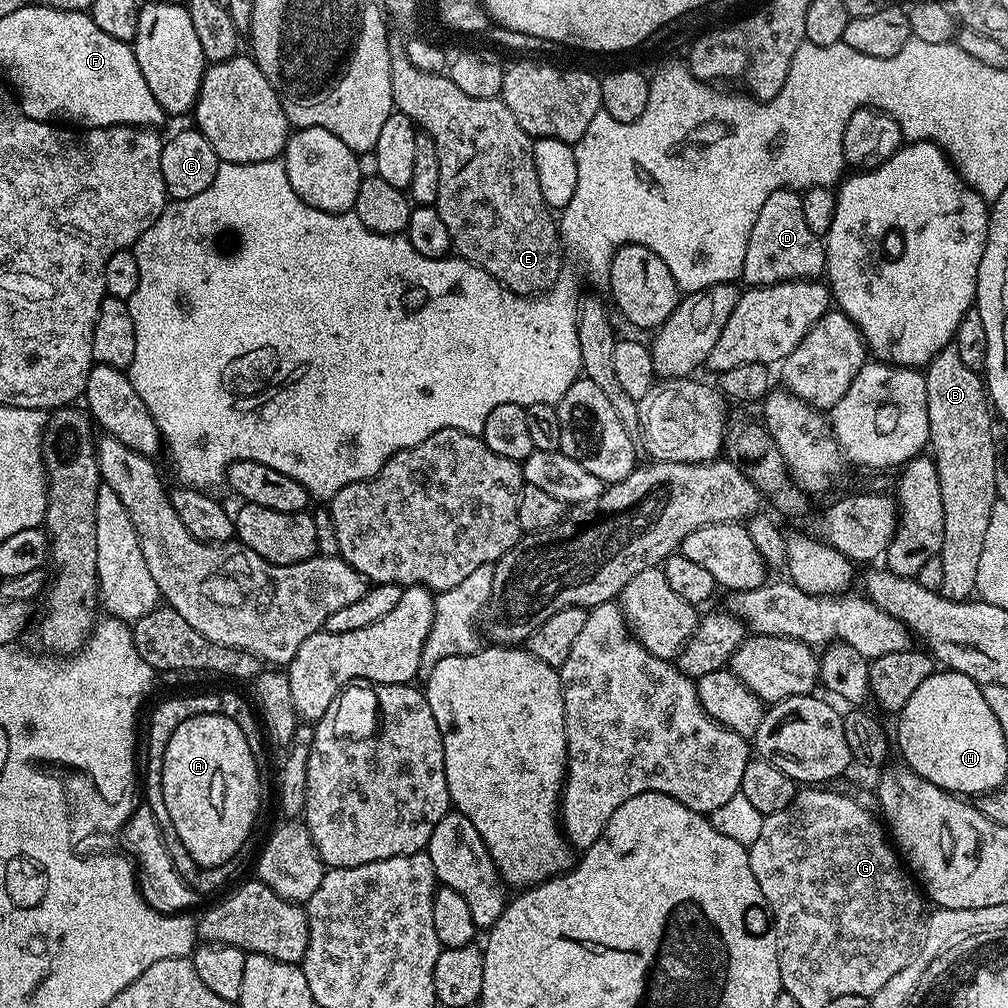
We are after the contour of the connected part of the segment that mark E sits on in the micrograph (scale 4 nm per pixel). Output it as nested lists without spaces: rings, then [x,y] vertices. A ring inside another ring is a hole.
[[[403,54],[392,57],[390,86],[395,111],[409,116],[438,150],[438,198],[434,207],[446,224],[452,248],[460,251],[457,253],[463,259],[489,272],[507,291],[521,297],[528,298],[551,288],[562,271],[562,240],[553,209],[542,198],[542,186],[536,184],[538,170],[534,170],[533,137],[518,126],[503,100],[491,96],[470,98],[470,94],[454,86],[447,74],[434,76],[422,72]]]

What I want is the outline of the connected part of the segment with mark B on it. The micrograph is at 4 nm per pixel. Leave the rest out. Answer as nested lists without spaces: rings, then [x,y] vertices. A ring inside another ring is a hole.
[[[955,346],[943,348],[932,363],[927,365],[924,381],[928,395],[928,443],[942,490],[944,515],[942,550],[939,555],[942,562],[942,590],[939,595],[948,600],[964,602],[975,593],[978,562],[982,559],[982,541],[986,538],[986,526],[990,526],[990,510],[998,503],[995,488],[995,476],[998,471],[996,440],[992,437],[994,412],[990,407],[990,397],[981,373],[970,370],[970,366],[966,366],[966,362],[958,358]]]

